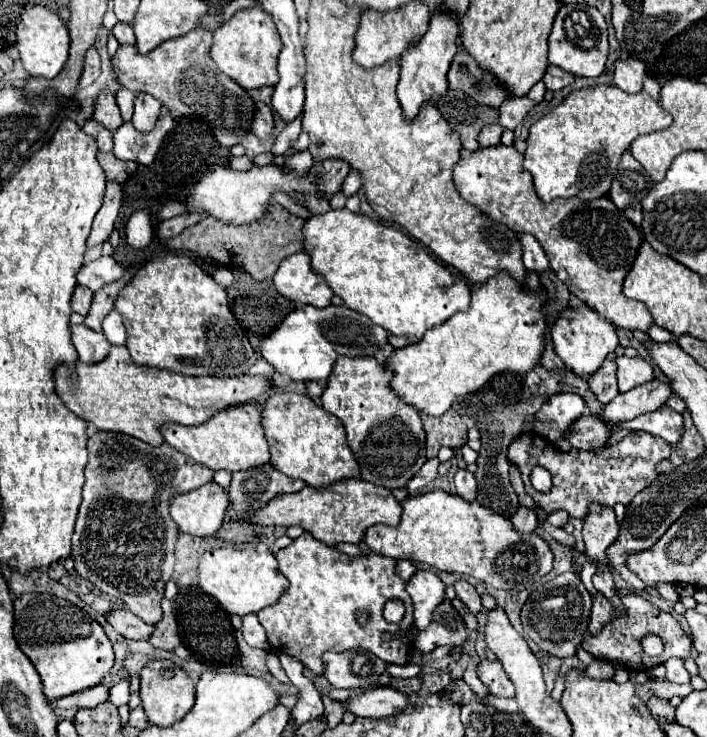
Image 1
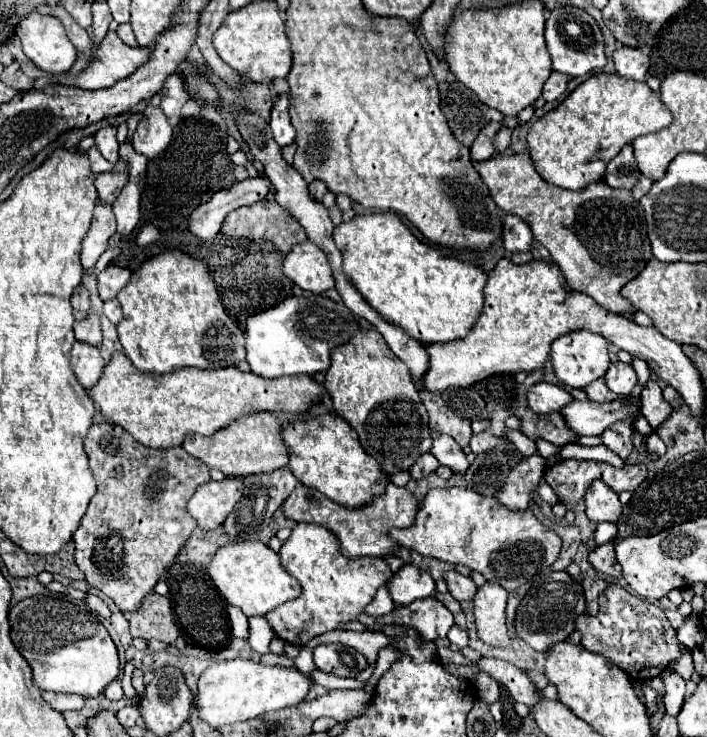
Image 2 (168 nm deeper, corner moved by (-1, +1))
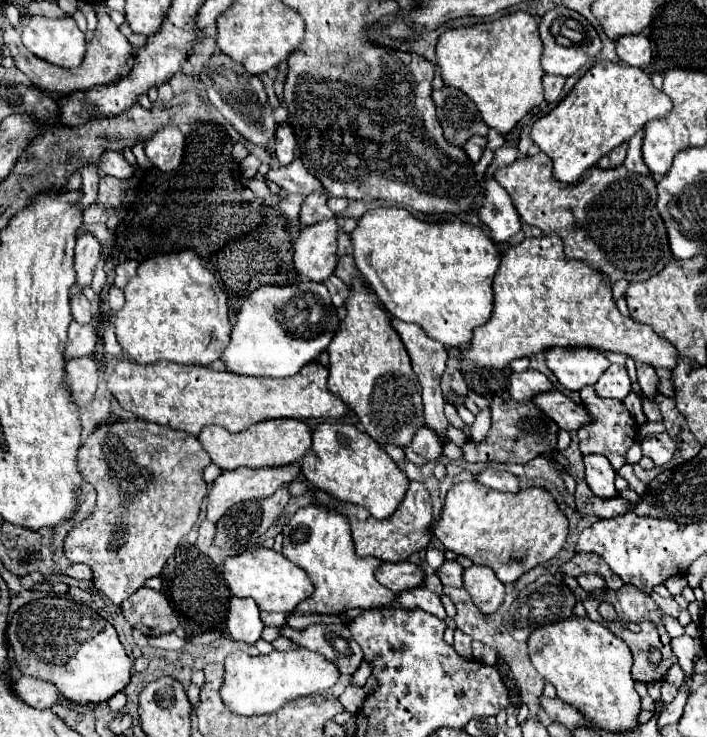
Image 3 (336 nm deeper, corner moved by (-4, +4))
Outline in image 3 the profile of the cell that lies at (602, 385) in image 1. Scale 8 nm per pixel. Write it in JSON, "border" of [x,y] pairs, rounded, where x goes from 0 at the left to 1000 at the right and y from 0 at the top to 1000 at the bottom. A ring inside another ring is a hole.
{"border":[[[825,525],[819,531],[822,536],[822,547],[830,558],[830,563],[836,566],[836,574],[839,577],[827,577],[819,582],[819,604],[822,604],[822,615],[830,617],[830,615],[850,615],[861,623],[864,634],[870,639],[878,636],[878,631],[884,628],[884,615],[887,609],[901,598],[901,577],[898,577],[898,569],[895,563],[887,558],[887,552],[881,550],[881,544],[876,541],[850,541],[842,536],[839,525]]]}

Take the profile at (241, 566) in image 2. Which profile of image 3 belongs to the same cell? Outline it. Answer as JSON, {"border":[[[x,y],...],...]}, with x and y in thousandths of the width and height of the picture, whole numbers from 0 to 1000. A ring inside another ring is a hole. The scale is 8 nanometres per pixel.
{"border":[[[358,745],[347,748],[341,753],[324,756],[315,767],[315,780],[321,786],[321,794],[330,807],[335,810],[355,810],[366,821],[369,829],[395,829],[395,832],[414,832],[414,826],[443,807],[443,791],[434,783],[434,777],[412,764],[403,753],[386,748],[386,745]]]}

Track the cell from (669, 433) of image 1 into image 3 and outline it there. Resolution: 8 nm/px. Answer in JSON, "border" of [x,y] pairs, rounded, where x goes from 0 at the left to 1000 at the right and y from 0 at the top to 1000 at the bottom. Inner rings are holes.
{"border":[[[898,490],[901,495],[901,517],[909,528],[909,533],[924,541],[926,533],[929,533],[929,506],[926,506],[926,498],[918,498],[918,493],[904,493]]]}

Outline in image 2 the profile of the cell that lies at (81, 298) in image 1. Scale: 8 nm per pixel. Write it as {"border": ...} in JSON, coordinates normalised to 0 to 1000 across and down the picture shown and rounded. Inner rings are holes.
{"border":[[[113,385],[102,399],[102,418],[124,423],[127,421],[127,396]]]}

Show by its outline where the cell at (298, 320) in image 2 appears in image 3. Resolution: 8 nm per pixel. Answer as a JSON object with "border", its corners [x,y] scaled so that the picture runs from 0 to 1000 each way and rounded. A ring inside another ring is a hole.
{"border":[[[426,381],[403,389],[372,387],[341,414],[335,436],[324,449],[324,465],[313,479],[313,490],[318,493],[318,503],[335,509],[412,512],[463,474],[477,444],[477,419],[457,384]]]}

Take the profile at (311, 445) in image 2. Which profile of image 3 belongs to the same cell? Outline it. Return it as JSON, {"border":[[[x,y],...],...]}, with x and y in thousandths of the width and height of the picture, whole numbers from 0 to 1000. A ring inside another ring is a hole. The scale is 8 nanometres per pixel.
{"border":[[[454,574],[443,585],[443,607],[431,617],[429,645],[446,664],[465,669],[482,682],[511,685],[522,691],[530,704],[547,704],[556,699],[579,661],[576,645],[545,615],[545,609],[502,577]]]}

